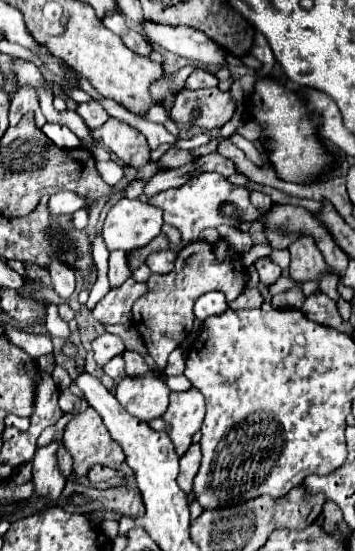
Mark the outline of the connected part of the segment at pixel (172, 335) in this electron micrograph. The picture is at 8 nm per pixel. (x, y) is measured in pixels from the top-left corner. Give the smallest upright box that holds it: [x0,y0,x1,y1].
[132,242,244,372]

